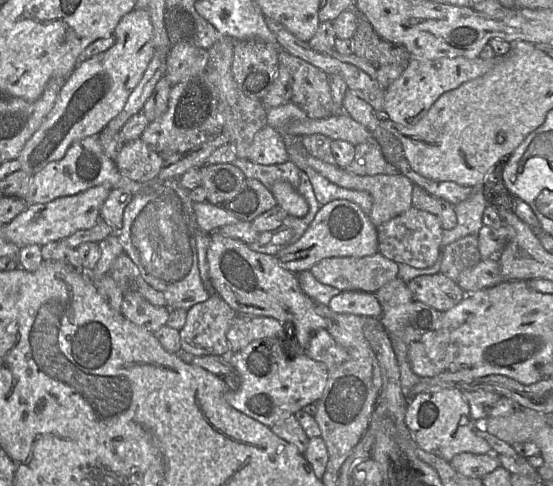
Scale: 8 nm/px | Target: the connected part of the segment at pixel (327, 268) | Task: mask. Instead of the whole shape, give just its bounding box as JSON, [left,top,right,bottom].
[310,252,398,293]

